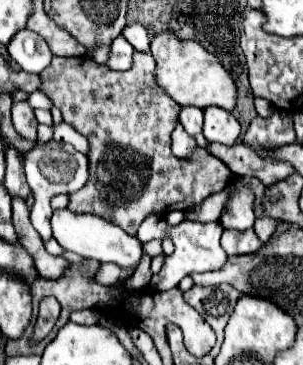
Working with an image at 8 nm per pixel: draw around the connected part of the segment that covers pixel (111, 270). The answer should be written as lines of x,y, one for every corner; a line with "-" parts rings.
103,263
101,269
99,269
97,275
95,275
95,281
97,281
97,283
105,283
105,285
123,283
123,281
127,281
127,279
133,275
133,271
135,271
133,267
123,269
123,267
115,265
115,263

